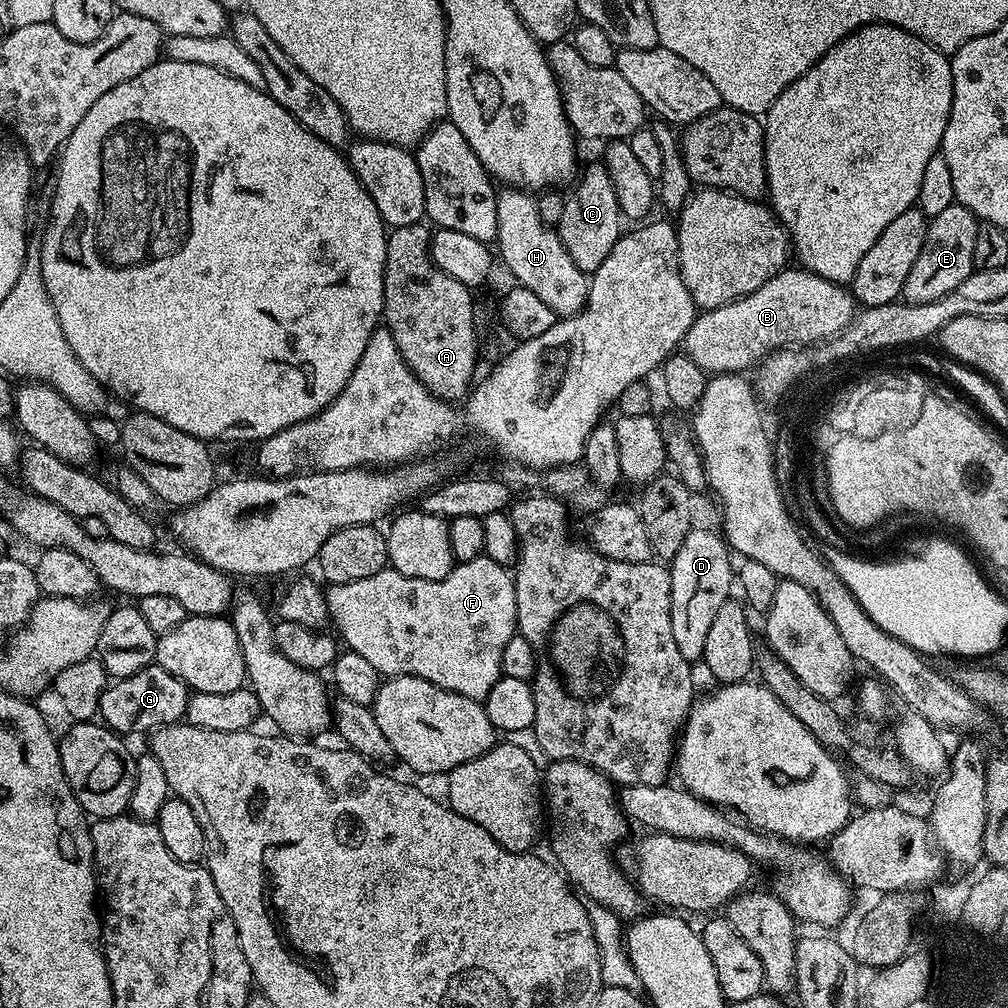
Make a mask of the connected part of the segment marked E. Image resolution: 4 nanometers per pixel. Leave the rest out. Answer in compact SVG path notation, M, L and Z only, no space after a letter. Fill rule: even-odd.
M958 203L946 206L946 210L942 210L942 214L929 219L928 237L922 246L922 254L918 254L918 258L915 260L914 266L904 283L902 296L907 303L925 304L926 302L941 300L946 294L950 294L950 290L954 290L954 286L962 286L964 279L974 271L972 267L974 262L974 240L978 238L980 225L981 221L977 220L976 215L970 210L966 210L966 206Z

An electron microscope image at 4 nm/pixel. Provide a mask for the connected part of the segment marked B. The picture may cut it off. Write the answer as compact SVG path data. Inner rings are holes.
M788 266L770 282L762 282L758 290L726 306L701 311L684 335L682 352L694 358L706 373L740 374L743 368L759 365L765 356L781 348L816 346L839 336L853 323L857 312L858 305L845 285L830 282L807 268Z

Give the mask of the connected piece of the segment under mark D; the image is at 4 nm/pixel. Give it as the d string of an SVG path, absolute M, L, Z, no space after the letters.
M694 526L686 534L678 554L670 561L672 573L672 605L670 606L670 627L674 629L674 642L682 658L690 662L701 659L706 650L706 634L718 615L722 602L733 595L734 564L728 561L730 549L727 540L719 531Z

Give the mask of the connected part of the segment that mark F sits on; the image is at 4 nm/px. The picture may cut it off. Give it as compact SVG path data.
M479 556L465 564L457 563L450 574L441 580L423 580L422 578L410 578L402 574L397 568L391 566L384 568L378 574L370 574L370 578L362 578L359 582L346 582L345 584L333 584L327 589L328 615L331 623L336 624L335 631L339 639L346 643L347 651L362 654L374 666L374 670L380 672L381 677L391 678L393 676L417 676L434 686L444 688L454 694L462 694L471 700L483 702L490 694L494 682L501 678L502 650L506 642L510 642L512 636L517 635L516 627L516 581L513 573L505 565L494 562L488 556Z

